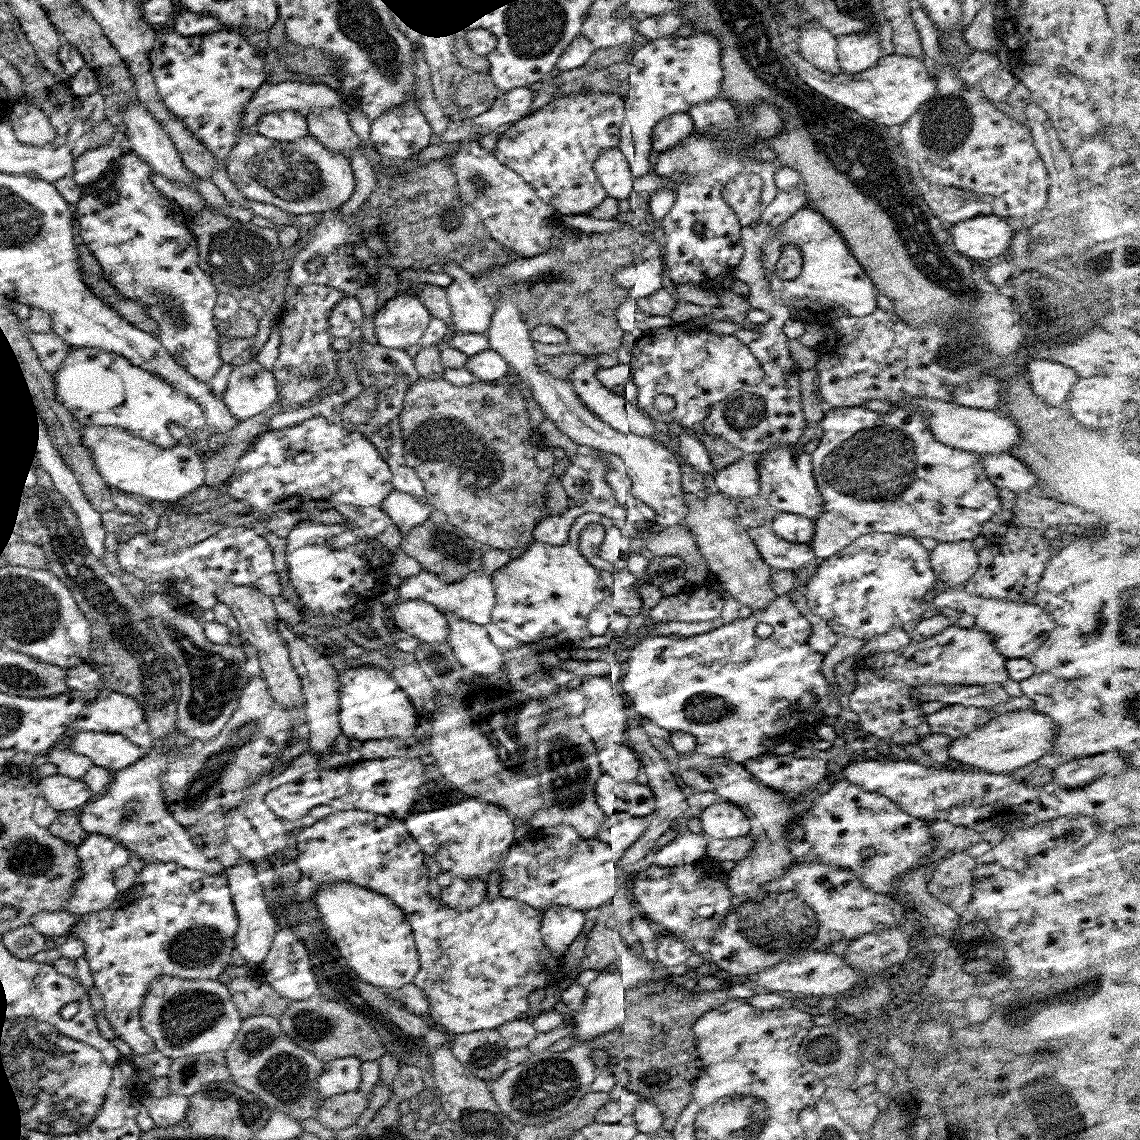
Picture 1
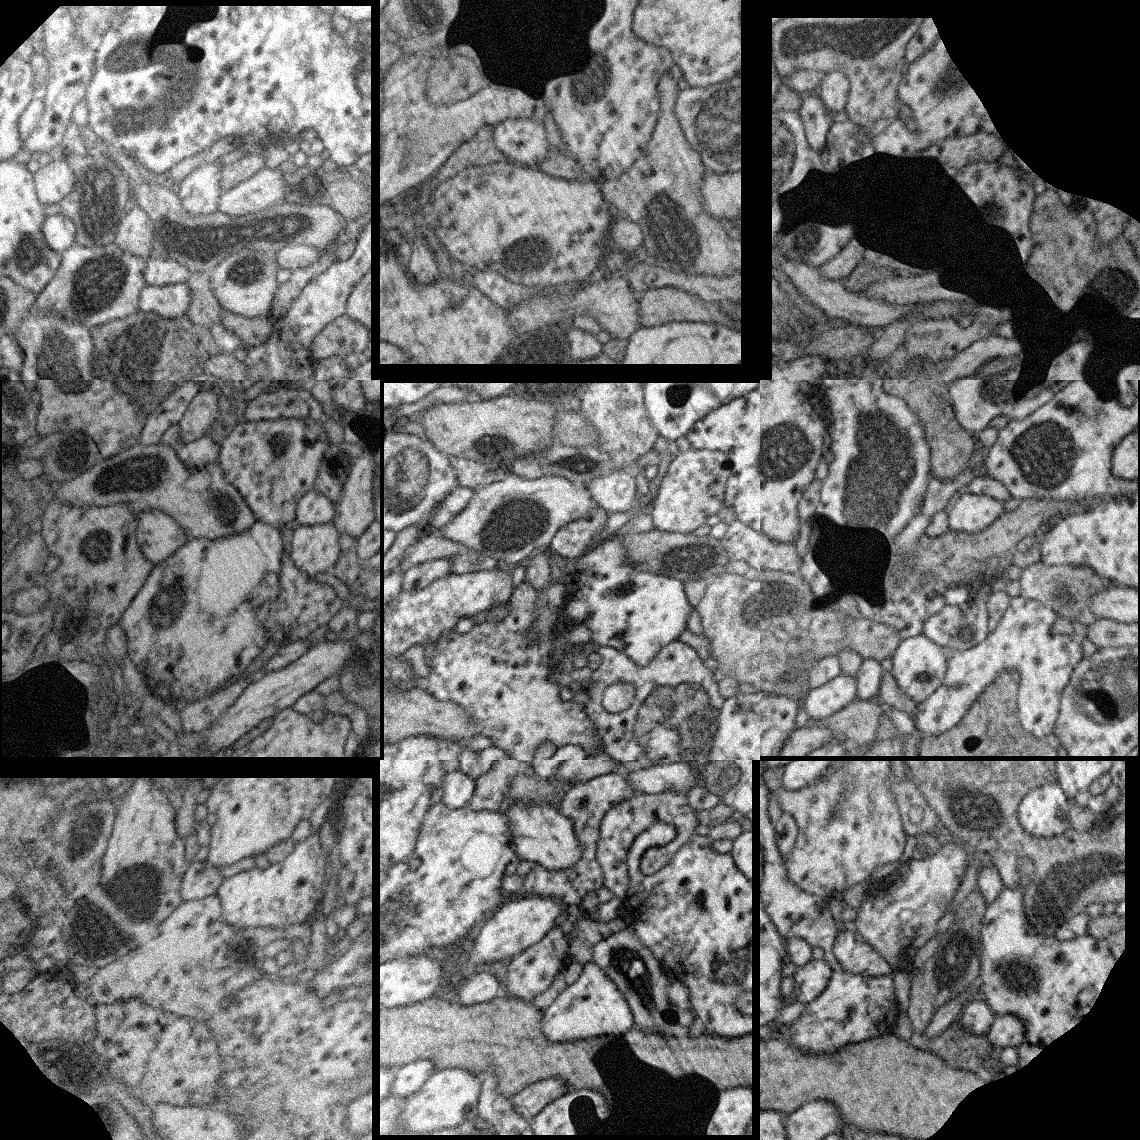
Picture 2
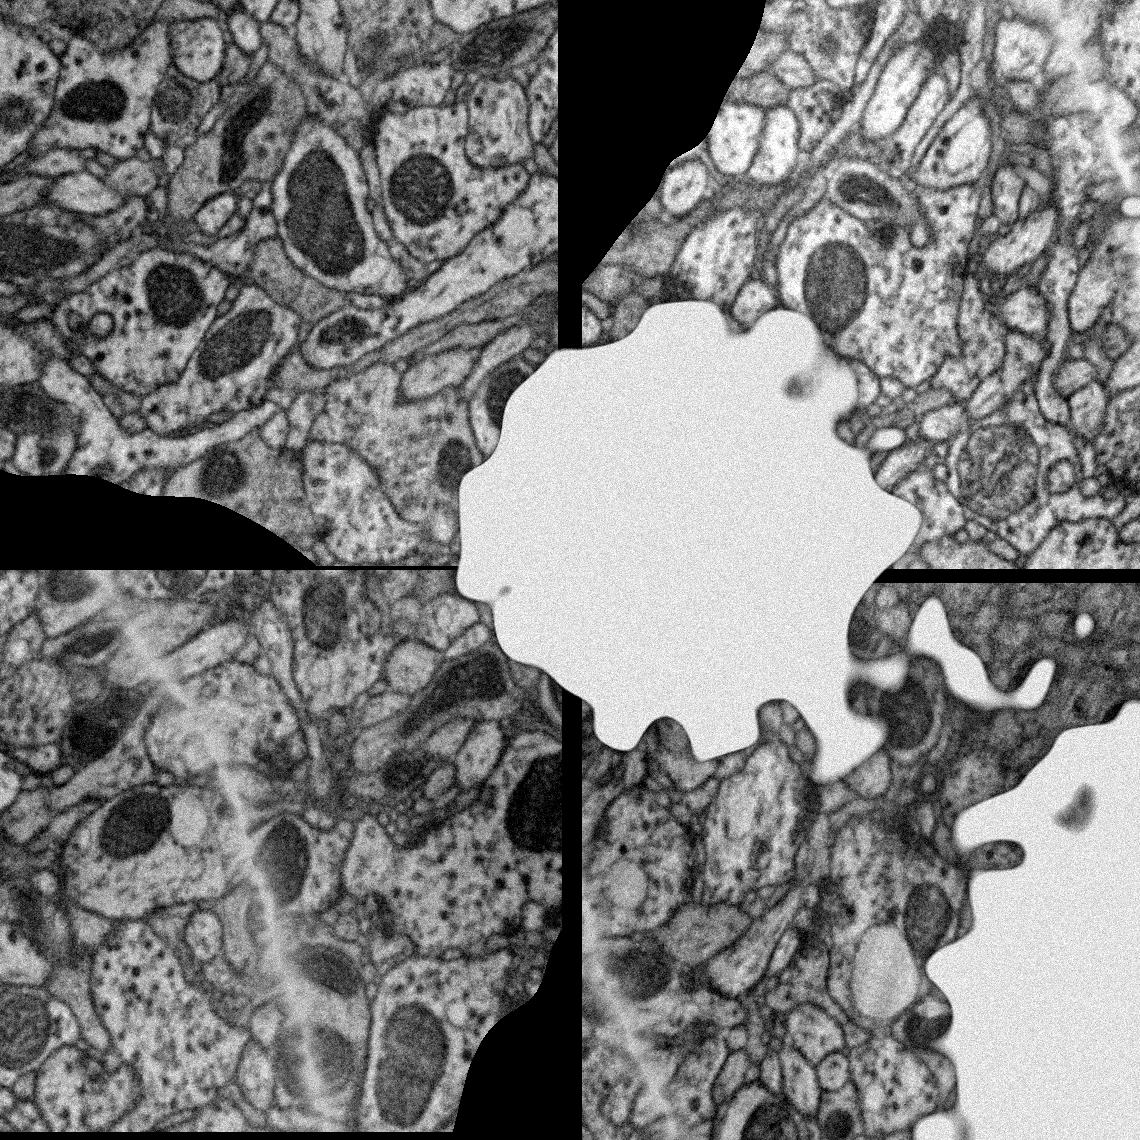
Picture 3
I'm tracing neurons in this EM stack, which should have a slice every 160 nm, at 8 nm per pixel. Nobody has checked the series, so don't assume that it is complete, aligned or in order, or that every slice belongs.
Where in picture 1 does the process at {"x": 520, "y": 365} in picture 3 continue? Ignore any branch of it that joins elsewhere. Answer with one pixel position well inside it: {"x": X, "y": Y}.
{"x": 106, "y": 711}

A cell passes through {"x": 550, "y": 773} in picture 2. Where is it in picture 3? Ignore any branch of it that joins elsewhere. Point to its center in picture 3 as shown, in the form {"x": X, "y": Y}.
{"x": 1088, "y": 406}

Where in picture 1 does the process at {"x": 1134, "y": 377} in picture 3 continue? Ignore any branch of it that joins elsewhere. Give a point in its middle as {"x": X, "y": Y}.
{"x": 778, "y": 553}

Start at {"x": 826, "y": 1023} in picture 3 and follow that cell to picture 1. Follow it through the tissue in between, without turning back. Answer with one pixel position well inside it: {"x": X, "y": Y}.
{"x": 725, "y": 821}

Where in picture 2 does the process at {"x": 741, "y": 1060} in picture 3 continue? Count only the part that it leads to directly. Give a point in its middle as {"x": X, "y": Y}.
{"x": 433, "y": 547}

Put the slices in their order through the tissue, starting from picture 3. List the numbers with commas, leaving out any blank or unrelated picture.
3, 2, 1

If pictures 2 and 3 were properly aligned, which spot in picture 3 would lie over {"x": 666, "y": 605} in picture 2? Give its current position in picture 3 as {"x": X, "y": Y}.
{"x": 465, "y": 4}

